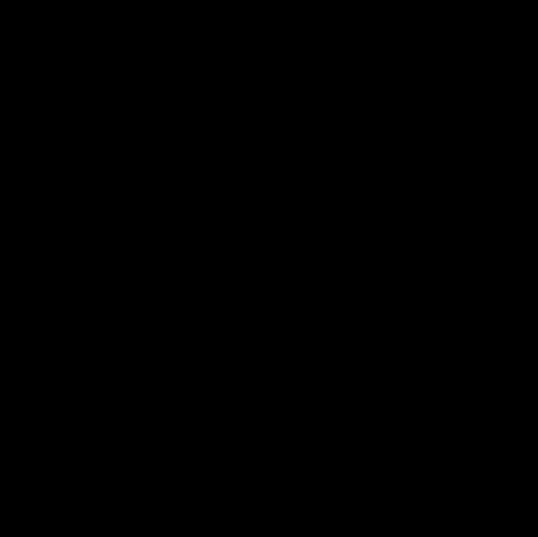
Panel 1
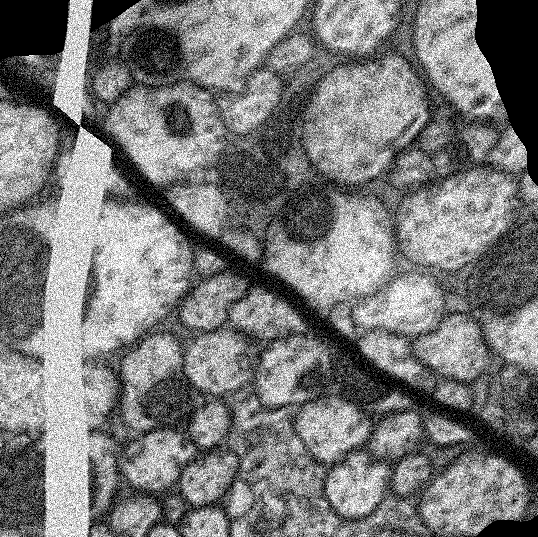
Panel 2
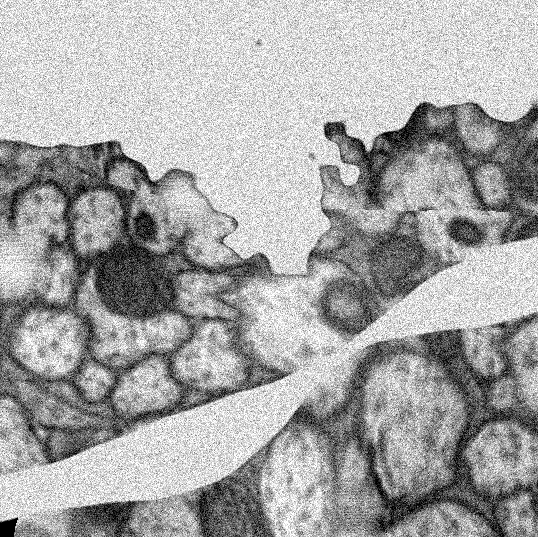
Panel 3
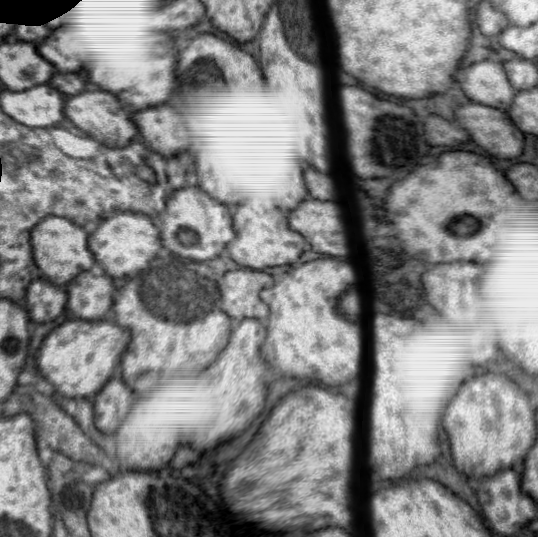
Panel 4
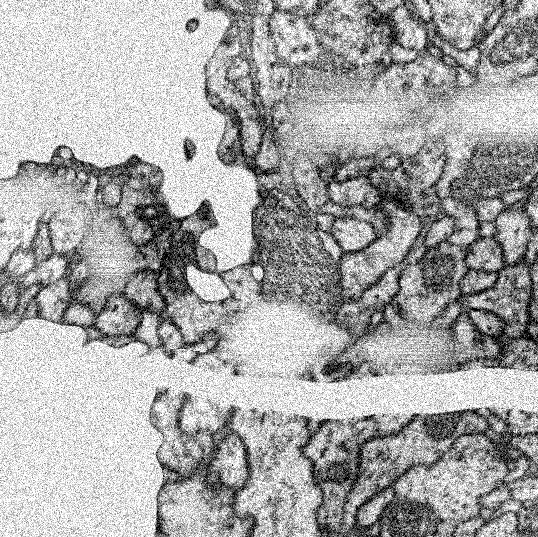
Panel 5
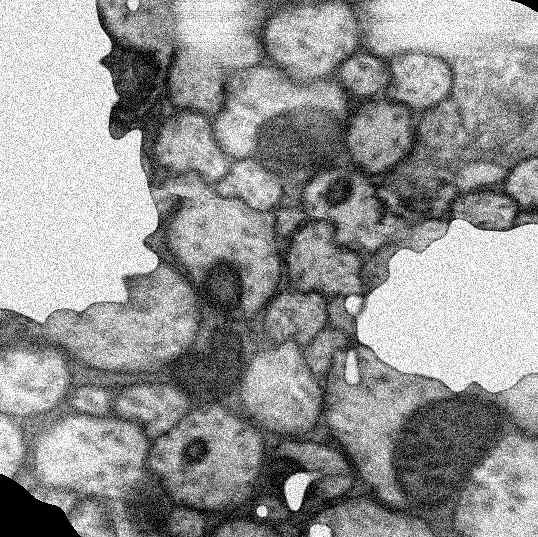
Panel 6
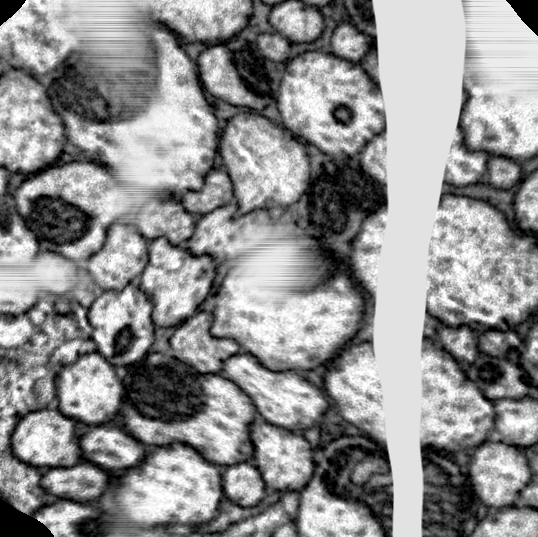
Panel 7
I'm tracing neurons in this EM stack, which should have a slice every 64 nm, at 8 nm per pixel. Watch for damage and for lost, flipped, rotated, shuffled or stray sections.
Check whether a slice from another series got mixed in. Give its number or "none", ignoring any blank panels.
5

